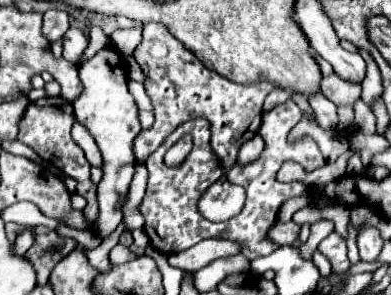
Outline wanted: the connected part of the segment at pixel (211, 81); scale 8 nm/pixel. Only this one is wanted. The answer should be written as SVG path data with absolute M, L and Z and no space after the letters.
M145 24L143 26L143 40L141 44L135 48L133 58L139 62L139 66L143 68L145 74L145 90L153 102L155 108L155 124L149 130L143 130L137 138L135 138L135 156L139 162L145 162L147 156L163 144L163 140L179 126L193 118L205 116L211 122L211 146L213 152L219 156L221 164L225 168L231 168L237 162L237 152L239 146L247 140L253 138L261 126L261 112L263 112L263 100L267 98L269 92L273 92L277 86L265 78L261 78L257 84L237 84L231 82L229 78L223 78L221 74L217 74L215 70L207 68L193 52L189 52L163 24Z

